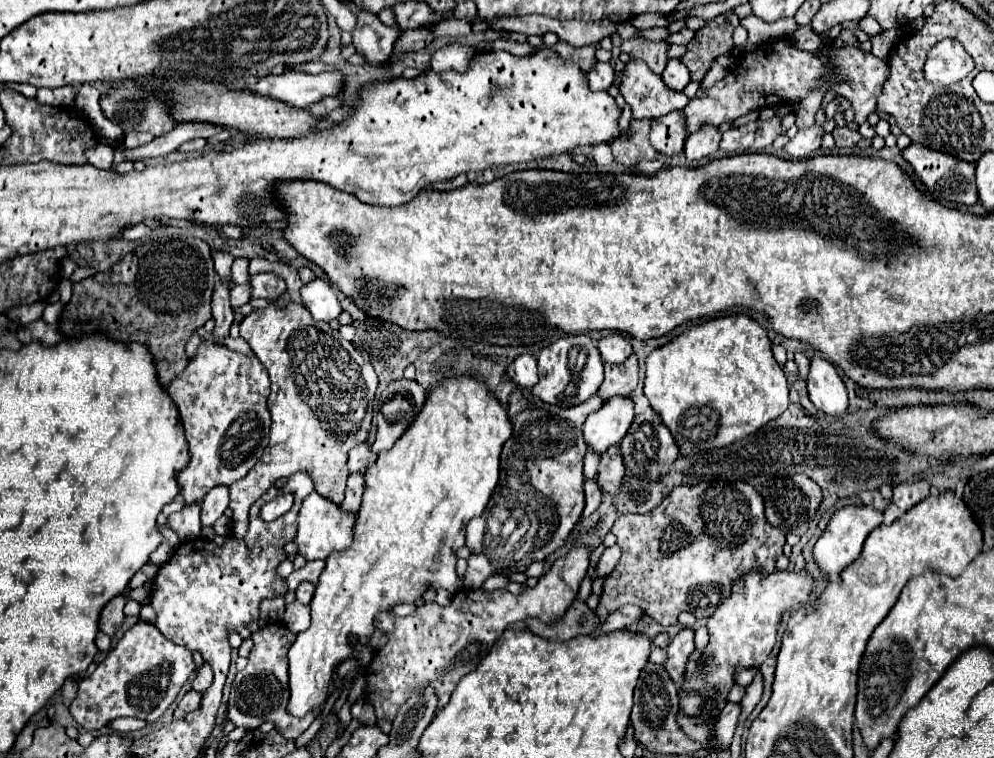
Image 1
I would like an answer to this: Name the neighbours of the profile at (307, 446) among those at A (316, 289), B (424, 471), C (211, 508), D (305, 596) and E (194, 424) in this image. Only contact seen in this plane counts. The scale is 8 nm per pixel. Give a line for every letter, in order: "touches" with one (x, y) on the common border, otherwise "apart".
A: touches (310, 313)
B: apart
C: touches (228, 496)
D: apart
E: touches (270, 418)

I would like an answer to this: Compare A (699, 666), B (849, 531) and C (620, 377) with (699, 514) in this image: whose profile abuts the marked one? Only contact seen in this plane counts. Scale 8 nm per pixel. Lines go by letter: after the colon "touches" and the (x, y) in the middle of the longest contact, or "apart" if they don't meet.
A: touches (736, 580)
B: apart
C: apart

